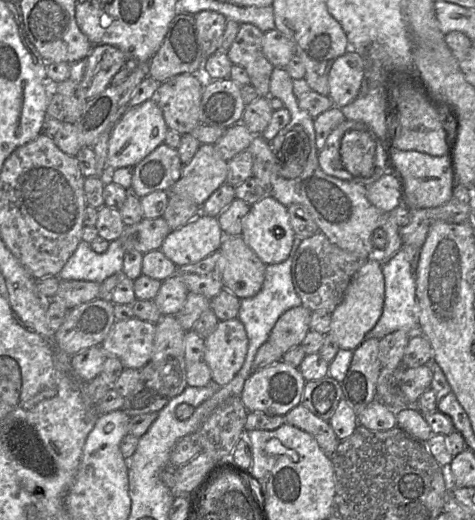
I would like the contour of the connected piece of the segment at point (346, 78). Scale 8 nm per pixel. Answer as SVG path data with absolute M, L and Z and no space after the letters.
M349 49L339 56L328 76L329 97L334 106L342 108L352 103L360 94L364 77L365 61L356 51Z

